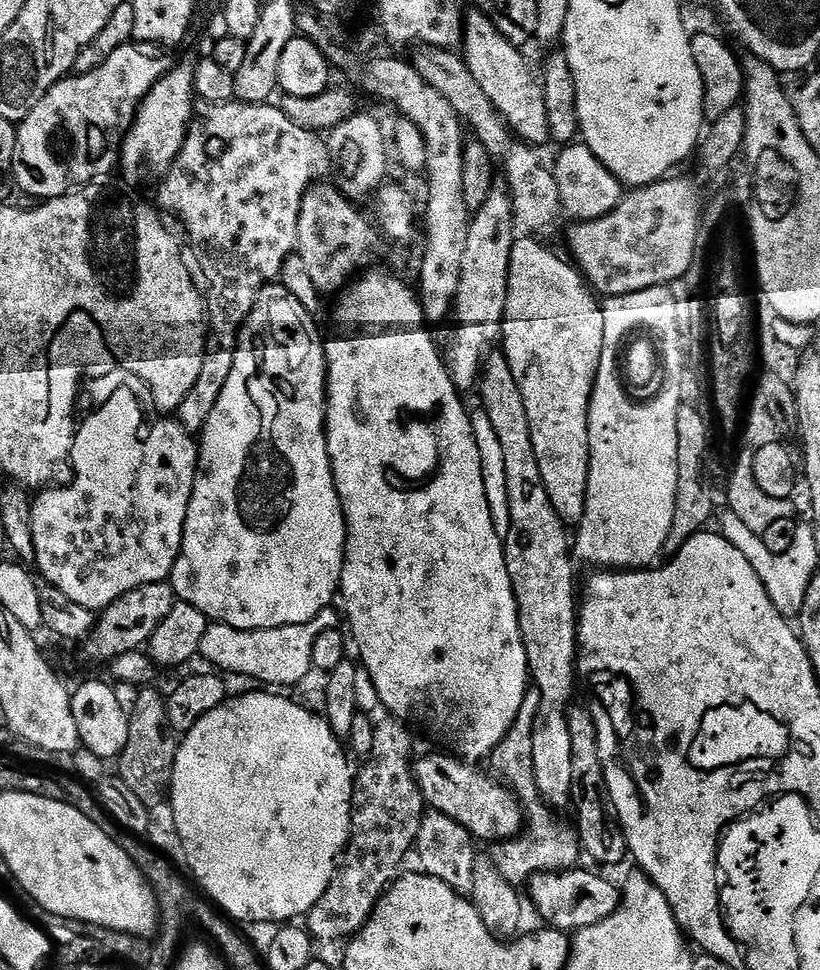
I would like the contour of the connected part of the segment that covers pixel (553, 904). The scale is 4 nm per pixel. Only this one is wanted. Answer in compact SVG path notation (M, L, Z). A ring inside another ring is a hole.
M580 871L539 872L531 877L526 892L532 895L532 904L536 907L537 914L545 920L545 925L567 934L575 934L580 928L600 924L619 908L620 890L612 886L599 871Z

